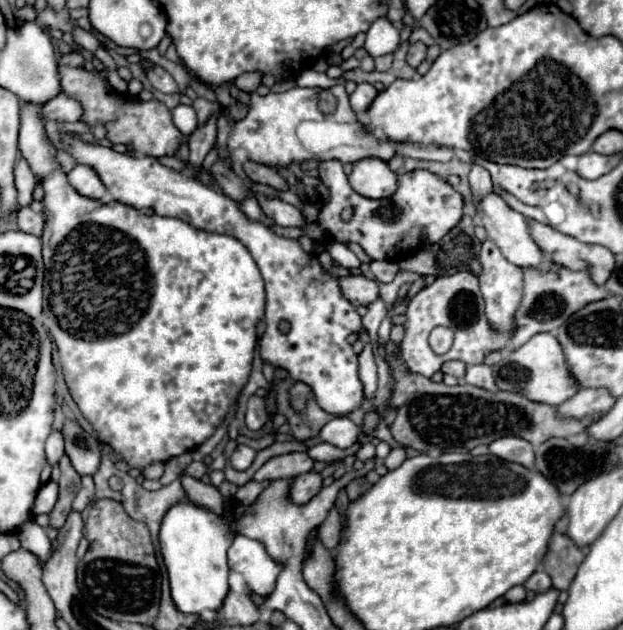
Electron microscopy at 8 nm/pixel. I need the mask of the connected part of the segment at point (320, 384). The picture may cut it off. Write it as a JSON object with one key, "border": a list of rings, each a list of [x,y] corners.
{"border":[[[69,139],[67,151],[77,163],[91,165],[115,201],[137,209],[153,209],[163,217],[177,217],[197,229],[223,233],[239,239],[253,255],[267,291],[267,331],[259,339],[259,353],[265,363],[285,369],[291,379],[311,387],[321,409],[333,415],[347,415],[363,401],[363,385],[357,375],[357,353],[347,337],[363,329],[361,317],[339,287],[339,275],[329,273],[317,255],[303,251],[297,239],[277,235],[265,223],[249,219],[237,201],[217,193],[193,177],[161,165],[155,157],[129,157],[107,147]]]}

